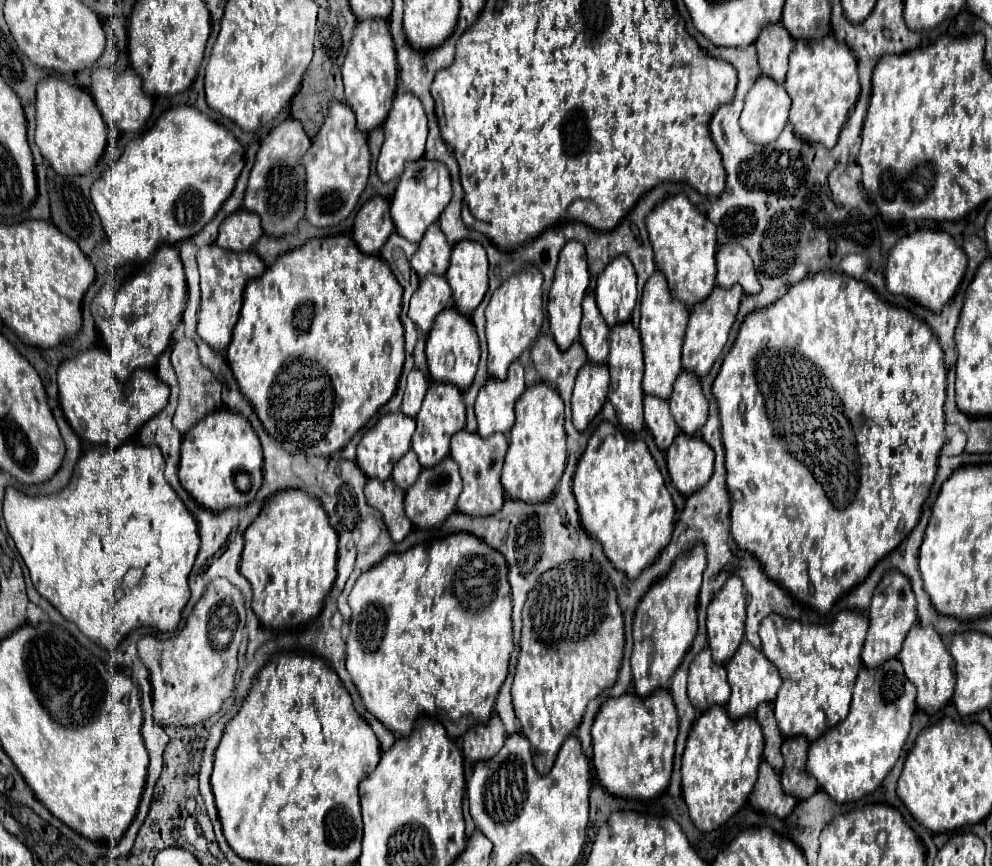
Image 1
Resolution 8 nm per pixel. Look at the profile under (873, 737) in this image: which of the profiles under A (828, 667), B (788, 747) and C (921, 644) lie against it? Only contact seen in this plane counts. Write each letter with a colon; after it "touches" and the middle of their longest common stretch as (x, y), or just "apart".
A: touches (848, 709)
B: touches (806, 769)
C: touches (909, 680)

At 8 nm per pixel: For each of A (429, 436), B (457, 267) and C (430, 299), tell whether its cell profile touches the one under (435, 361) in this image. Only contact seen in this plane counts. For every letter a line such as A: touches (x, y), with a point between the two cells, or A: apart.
A: touches (448, 383)
B: touches (459, 311)
C: touches (435, 319)

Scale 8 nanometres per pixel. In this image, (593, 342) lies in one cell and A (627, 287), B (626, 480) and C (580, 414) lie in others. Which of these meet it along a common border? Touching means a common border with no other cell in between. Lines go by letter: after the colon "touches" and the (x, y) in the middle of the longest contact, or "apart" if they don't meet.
A: touches (599, 310)
B: apart
C: touches (597, 363)

